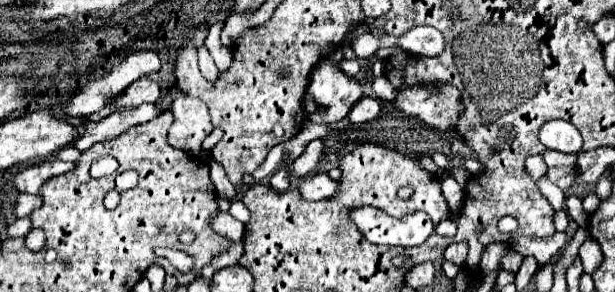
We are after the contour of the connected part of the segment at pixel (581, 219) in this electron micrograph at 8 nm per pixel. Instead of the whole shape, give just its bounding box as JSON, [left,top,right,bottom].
[566,196,588,228]

